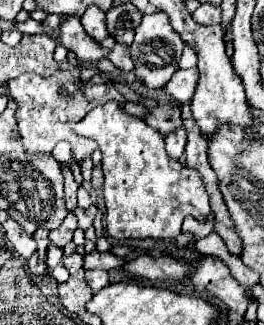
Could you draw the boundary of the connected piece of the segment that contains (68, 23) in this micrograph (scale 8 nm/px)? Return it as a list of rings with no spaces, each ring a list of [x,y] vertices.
[[[65,16],[61,26],[59,26],[59,36],[57,42],[71,50],[79,60],[83,62],[97,62],[107,56],[109,50],[101,48],[93,38],[89,38],[79,22],[77,16]]]

